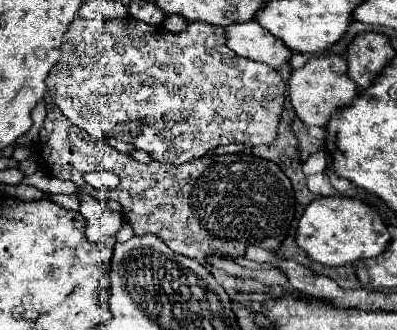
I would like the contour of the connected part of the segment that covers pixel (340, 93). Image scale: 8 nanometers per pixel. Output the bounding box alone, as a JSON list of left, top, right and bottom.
[288,53,358,127]

